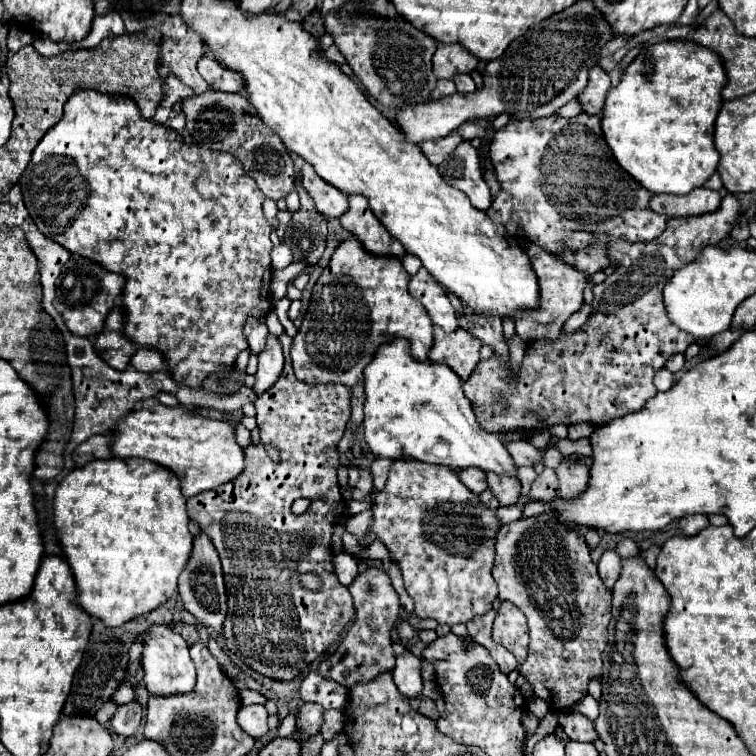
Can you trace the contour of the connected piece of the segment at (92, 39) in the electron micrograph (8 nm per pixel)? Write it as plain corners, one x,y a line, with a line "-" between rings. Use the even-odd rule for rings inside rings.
108,12
104,16
96,16
94,22
92,22
92,30
90,34
74,44
74,48
94,48
98,46
104,38
116,38
116,36
122,36
126,30
124,30
124,22
122,18
118,16
118,12

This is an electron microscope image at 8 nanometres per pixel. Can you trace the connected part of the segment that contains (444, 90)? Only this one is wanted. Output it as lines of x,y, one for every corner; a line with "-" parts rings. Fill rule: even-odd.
438,80
438,86
432,92
432,98
438,100
438,98
444,98
444,96
452,96
452,94
456,94
456,84
452,80

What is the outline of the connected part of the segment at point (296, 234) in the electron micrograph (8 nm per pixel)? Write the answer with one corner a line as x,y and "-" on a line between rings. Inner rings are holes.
300,174
296,176
296,190
300,194
300,210
294,212
292,224
288,224
286,234
284,234
284,242
292,248
294,260
306,258
308,264
318,264
318,260
320,260
320,256
324,252
324,246
326,246
326,218
322,214
318,214
318,210
314,208
314,202
310,200
310,194
302,188

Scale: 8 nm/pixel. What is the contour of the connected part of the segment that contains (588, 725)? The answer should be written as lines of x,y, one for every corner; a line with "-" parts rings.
570,710
560,714
558,724
564,728
564,732
568,734
570,740
578,740
578,742
594,742
598,738
598,734
594,732
594,724
592,720
588,720
584,714
580,714
578,710

